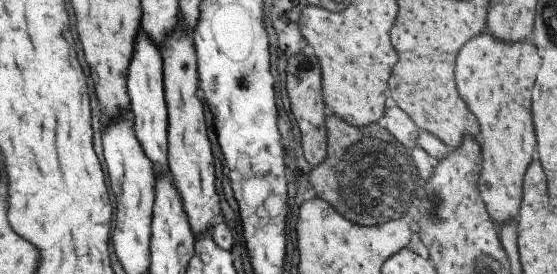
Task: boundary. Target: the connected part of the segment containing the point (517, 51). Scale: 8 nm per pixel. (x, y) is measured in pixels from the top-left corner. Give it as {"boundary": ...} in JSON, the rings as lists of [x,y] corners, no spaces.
{"boundary":[[[479,33],[465,41],[455,57],[455,85],[467,109],[477,117],[481,135],[481,171],[478,192],[493,223],[511,219],[521,201],[525,167],[535,147],[533,121],[529,113],[529,95],[539,69],[537,49],[529,43],[503,43],[491,35]]]}

